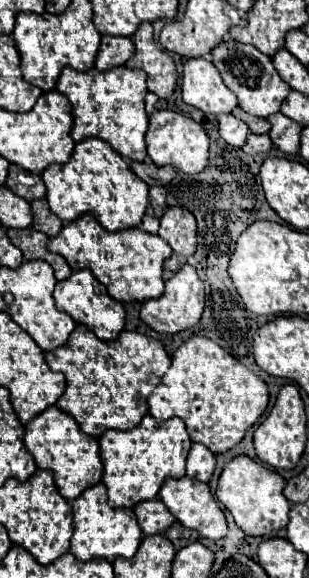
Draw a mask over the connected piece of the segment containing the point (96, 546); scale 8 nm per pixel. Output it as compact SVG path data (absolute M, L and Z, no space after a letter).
M103 482L91 486L85 490L79 498L71 502L73 506L73 536L71 536L71 554L79 560L91 560L91 558L107 558L115 560L117 556L131 558L135 556L143 532L139 530L139 524L135 522L135 514L129 508L111 508L107 504L107 488Z

